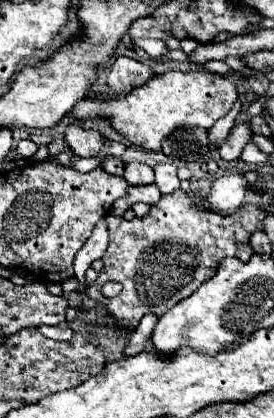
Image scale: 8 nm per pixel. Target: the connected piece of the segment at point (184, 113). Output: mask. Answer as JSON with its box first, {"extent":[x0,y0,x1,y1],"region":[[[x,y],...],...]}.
{"extent":[69,72,245,150],"region":[[[165,72],[161,76],[153,76],[143,86],[131,90],[125,98],[117,96],[89,96],[75,104],[69,112],[77,122],[85,122],[87,118],[105,118],[111,126],[125,136],[131,144],[145,148],[145,150],[159,150],[163,140],[177,128],[177,126],[201,126],[209,130],[213,122],[223,118],[237,100],[237,84],[245,82],[245,76],[217,76],[211,72]]]}

